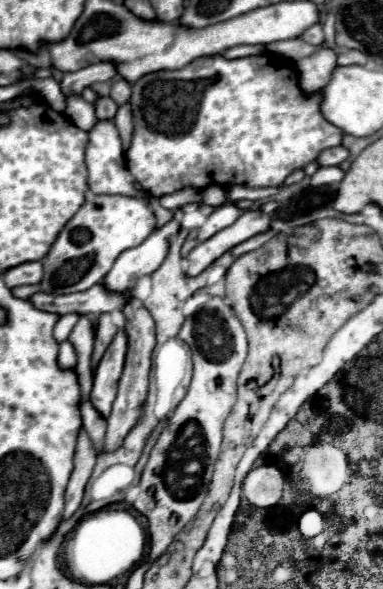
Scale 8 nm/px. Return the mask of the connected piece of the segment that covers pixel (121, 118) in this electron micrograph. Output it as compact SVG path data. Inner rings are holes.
M129 101L123 103L123 105L119 105L117 115L115 115L115 125L119 129L123 147L129 147L129 139L131 139L131 133L133 133L133 121L131 121L131 105L129 105Z

